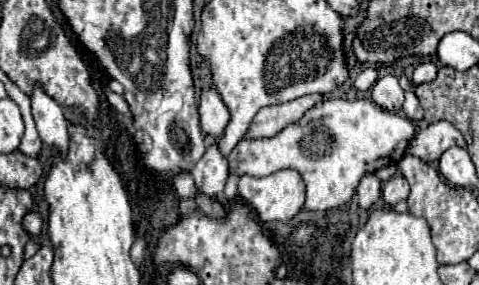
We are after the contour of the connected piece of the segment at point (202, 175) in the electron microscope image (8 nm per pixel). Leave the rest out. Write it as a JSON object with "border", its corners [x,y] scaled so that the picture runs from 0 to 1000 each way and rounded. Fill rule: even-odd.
{"border":[[[451,502],[434,516],[426,551],[409,572],[401,621],[409,670],[426,677],[434,698],[451,698],[463,677],[476,628],[476,558],[459,544]]]}

